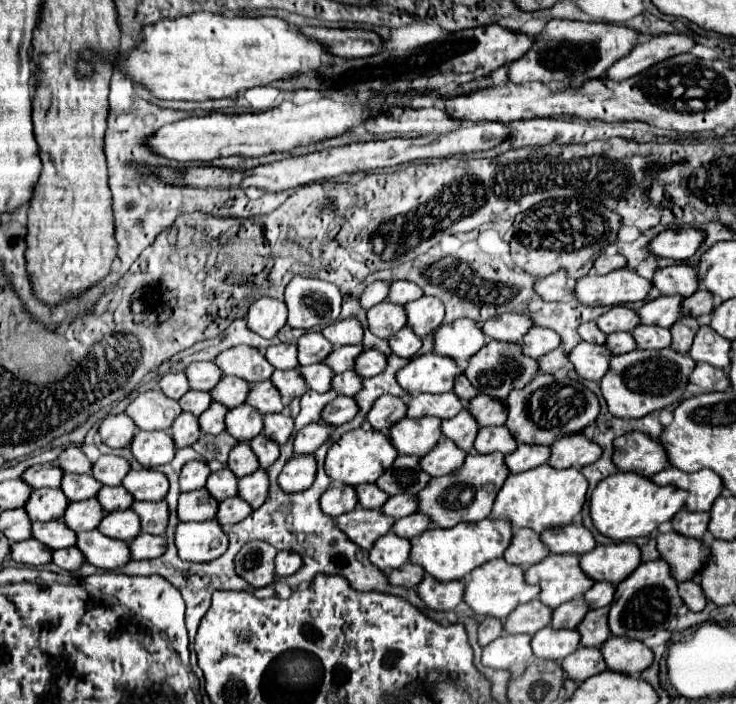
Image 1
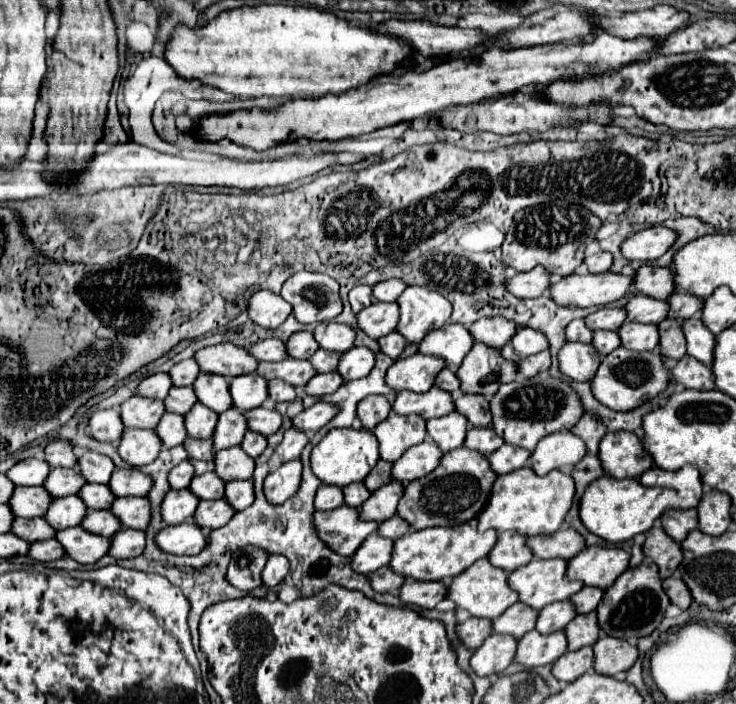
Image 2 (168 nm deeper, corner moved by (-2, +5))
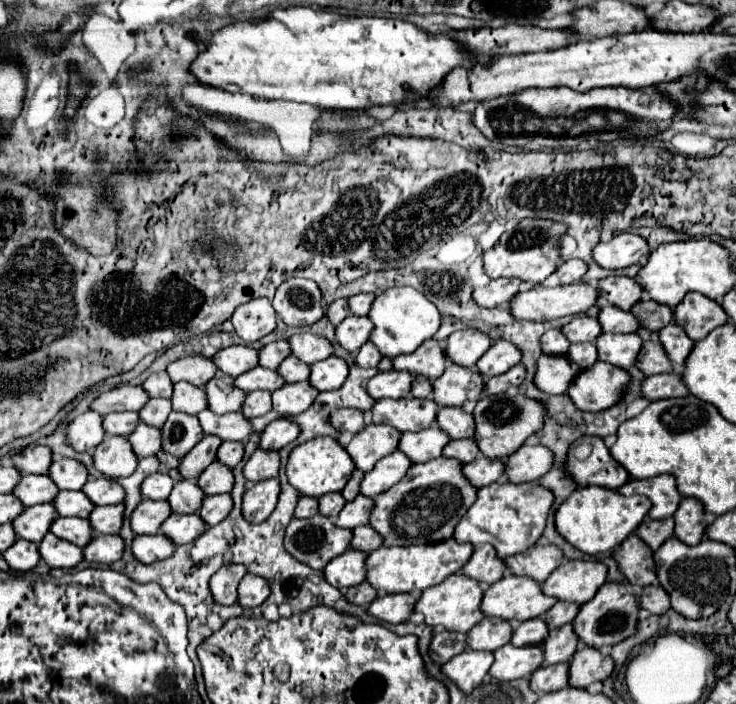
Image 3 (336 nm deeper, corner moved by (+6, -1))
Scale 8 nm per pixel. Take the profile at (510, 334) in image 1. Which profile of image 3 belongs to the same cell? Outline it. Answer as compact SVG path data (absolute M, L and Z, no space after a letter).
M460 330L454 332L446 338L444 344L444 354L448 358L448 362L464 366L464 368L474 368L478 358L482 356L482 352L486 352L486 348L490 346L490 340L486 340L486 336L482 336L482 332L478 330Z

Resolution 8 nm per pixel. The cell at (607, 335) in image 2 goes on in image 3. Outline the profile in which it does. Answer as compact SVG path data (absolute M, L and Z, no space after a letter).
M580 342L580 344L572 344L566 352L566 358L570 362L574 362L580 370L590 368L596 362L596 348L592 342Z

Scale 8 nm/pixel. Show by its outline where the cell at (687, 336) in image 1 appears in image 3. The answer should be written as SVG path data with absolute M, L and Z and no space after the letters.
M648 340L642 344L638 358L636 358L636 366L640 372L644 372L644 376L652 376L652 374L662 374L662 372L672 372L674 366L670 364L670 360L666 360L666 356L662 356L662 348L658 348L658 340Z

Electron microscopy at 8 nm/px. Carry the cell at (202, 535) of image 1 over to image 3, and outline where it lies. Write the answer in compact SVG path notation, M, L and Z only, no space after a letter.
M134 536L132 554L142 564L152 564L154 560L162 560L174 552L174 544L166 540L166 536Z

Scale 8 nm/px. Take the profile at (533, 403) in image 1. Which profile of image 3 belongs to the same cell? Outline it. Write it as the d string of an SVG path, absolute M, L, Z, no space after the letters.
M504 392L498 396L482 396L472 412L474 422L476 422L476 432L474 432L474 442L478 444L480 452L486 458L492 460L502 460L516 452L522 442L532 436L538 428L542 428L542 416L544 416L544 406L536 400L530 400L524 394L518 392Z

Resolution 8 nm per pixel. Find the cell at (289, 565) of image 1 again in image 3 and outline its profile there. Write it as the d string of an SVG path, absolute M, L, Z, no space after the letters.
M246 574L238 586L238 604L242 608L256 608L262 606L264 600L270 594L270 586L266 584L266 580L258 580L258 576L250 576Z

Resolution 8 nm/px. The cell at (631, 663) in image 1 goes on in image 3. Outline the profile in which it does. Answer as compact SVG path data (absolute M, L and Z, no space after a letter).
M580 648L574 652L568 668L568 682L572 688L586 688L592 682L606 680L614 670L610 656L600 654L596 648Z

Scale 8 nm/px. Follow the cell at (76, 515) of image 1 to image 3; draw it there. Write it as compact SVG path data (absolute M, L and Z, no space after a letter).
M36 504L36 506L24 508L24 512L14 518L12 526L18 538L38 544L38 540L42 540L42 536L48 534L50 520L54 520L54 516L56 512L52 504Z

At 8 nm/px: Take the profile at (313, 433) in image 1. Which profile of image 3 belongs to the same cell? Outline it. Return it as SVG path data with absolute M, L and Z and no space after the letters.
M258 448L244 464L242 472L248 482L260 482L260 480L268 480L268 478L278 476L278 470L280 470L278 452L264 452Z

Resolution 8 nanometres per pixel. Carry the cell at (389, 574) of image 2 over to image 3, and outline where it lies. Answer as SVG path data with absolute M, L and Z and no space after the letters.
M358 584L358 586L352 586L344 592L344 598L350 602L350 604L358 604L358 606L366 606L370 604L370 600L376 598L376 592L374 588L370 588L370 584Z

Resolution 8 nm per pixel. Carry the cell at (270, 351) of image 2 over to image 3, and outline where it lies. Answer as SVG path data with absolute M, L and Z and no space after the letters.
M228 346L228 348L218 350L212 362L220 372L236 378L248 372L250 368L258 366L258 350L250 346Z

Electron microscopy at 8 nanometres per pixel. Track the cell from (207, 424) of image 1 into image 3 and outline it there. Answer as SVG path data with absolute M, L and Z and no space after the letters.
M170 412L162 426L162 450L176 458L186 456L200 440L202 428L198 428L198 418L182 412Z

